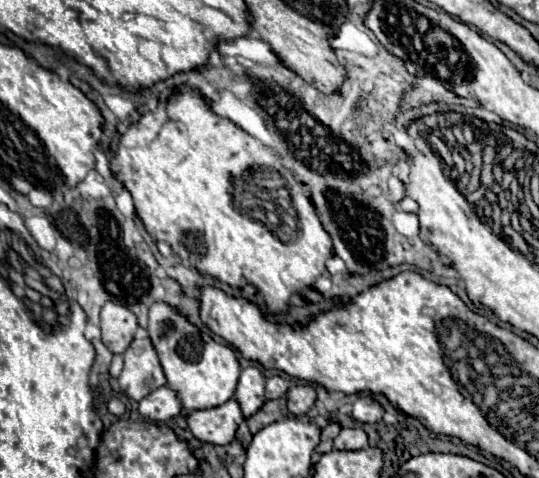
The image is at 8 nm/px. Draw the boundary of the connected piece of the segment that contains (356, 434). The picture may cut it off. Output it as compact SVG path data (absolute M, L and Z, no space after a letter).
M362 428L342 430L334 438L334 448L338 448L338 450L362 450L362 448L368 448L368 436L366 436L366 432Z

